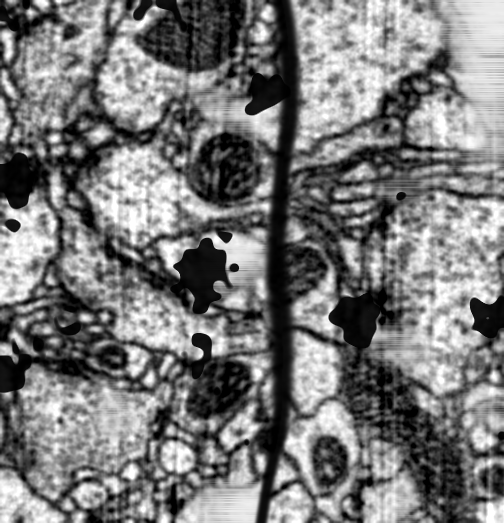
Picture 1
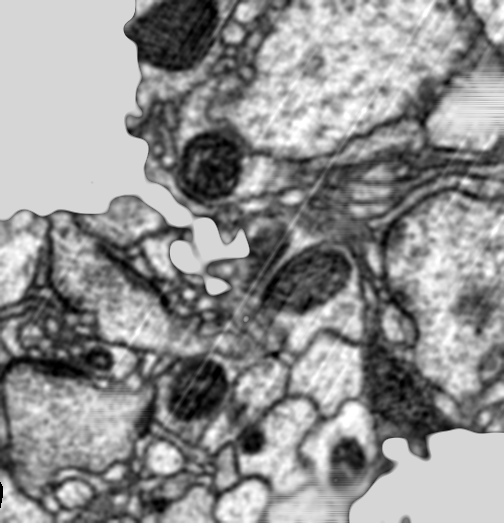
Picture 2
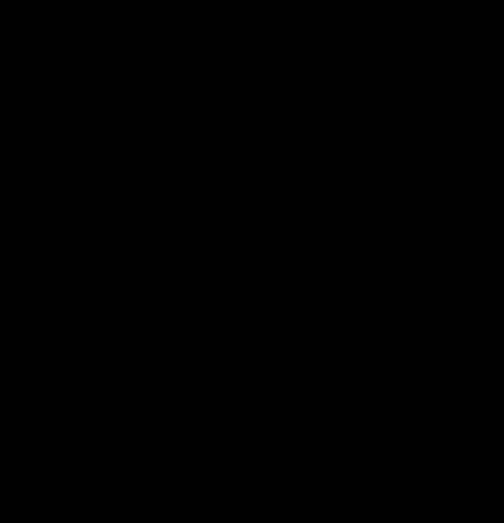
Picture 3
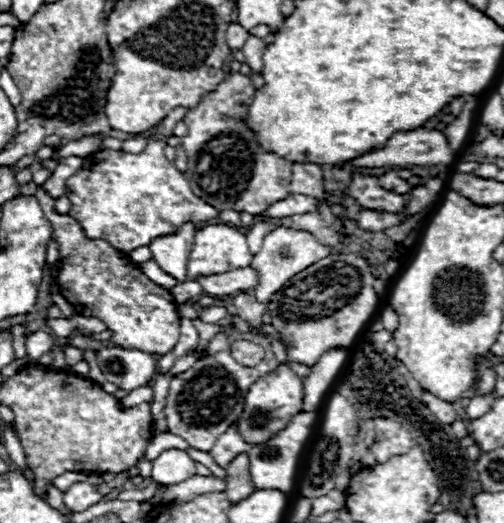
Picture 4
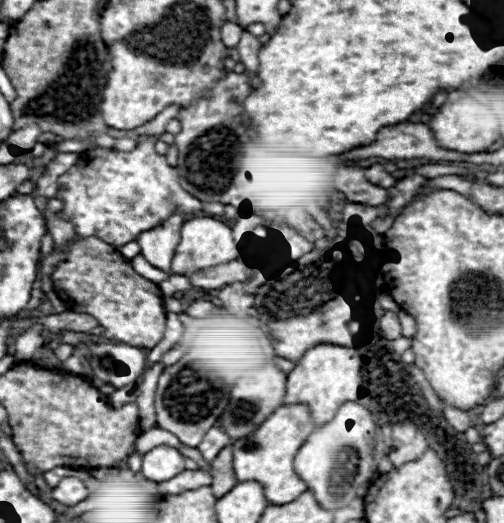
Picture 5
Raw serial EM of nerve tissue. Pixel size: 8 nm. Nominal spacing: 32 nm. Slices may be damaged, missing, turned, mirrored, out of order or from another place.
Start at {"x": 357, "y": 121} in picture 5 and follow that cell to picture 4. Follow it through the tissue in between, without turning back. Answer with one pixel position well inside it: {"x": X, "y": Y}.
{"x": 369, "y": 59}

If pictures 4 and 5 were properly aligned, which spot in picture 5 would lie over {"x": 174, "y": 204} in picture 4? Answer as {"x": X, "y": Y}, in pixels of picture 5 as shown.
{"x": 163, "y": 199}

